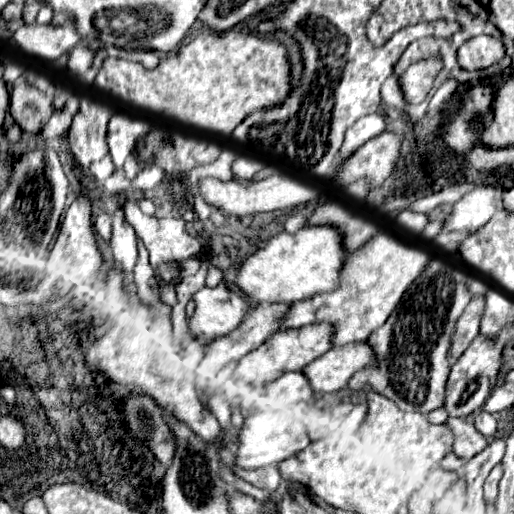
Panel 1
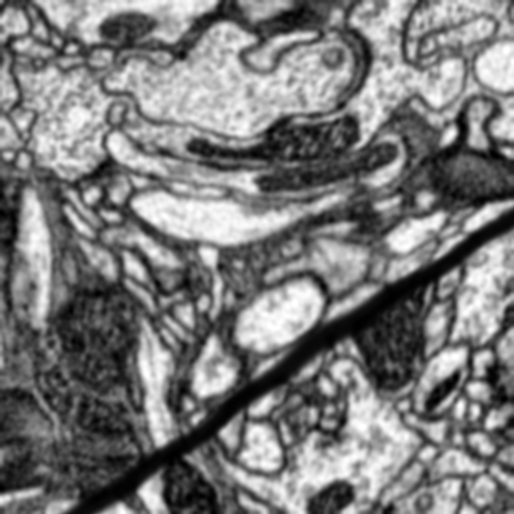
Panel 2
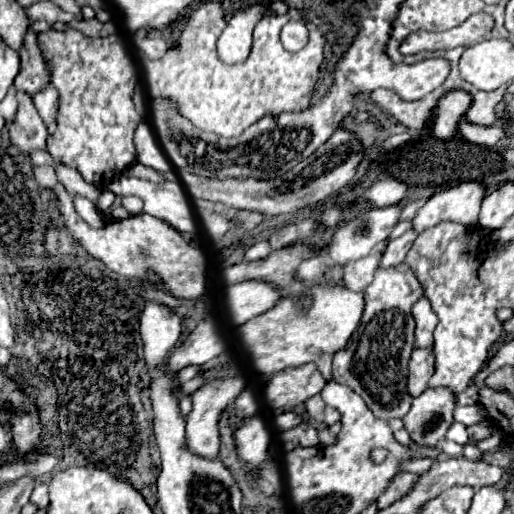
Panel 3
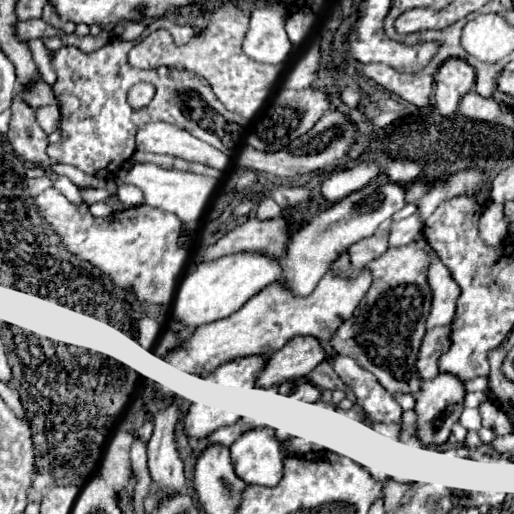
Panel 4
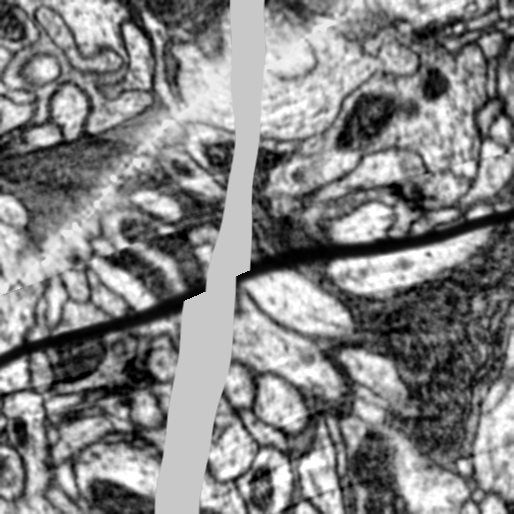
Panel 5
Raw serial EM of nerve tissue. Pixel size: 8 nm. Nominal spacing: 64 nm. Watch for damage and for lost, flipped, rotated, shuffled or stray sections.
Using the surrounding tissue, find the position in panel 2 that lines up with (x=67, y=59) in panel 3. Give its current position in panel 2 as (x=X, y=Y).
(x=44, y=88)

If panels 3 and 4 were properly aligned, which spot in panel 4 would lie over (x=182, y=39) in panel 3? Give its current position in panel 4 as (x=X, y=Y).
(x=207, y=27)

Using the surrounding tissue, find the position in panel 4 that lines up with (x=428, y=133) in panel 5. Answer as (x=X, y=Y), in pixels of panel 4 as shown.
(x=123, y=114)

